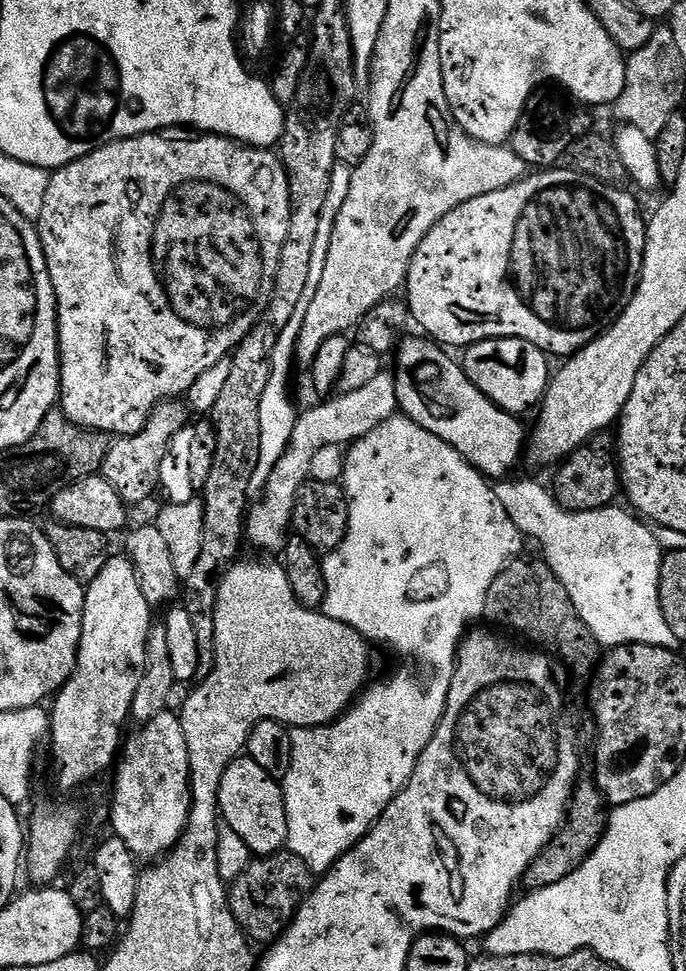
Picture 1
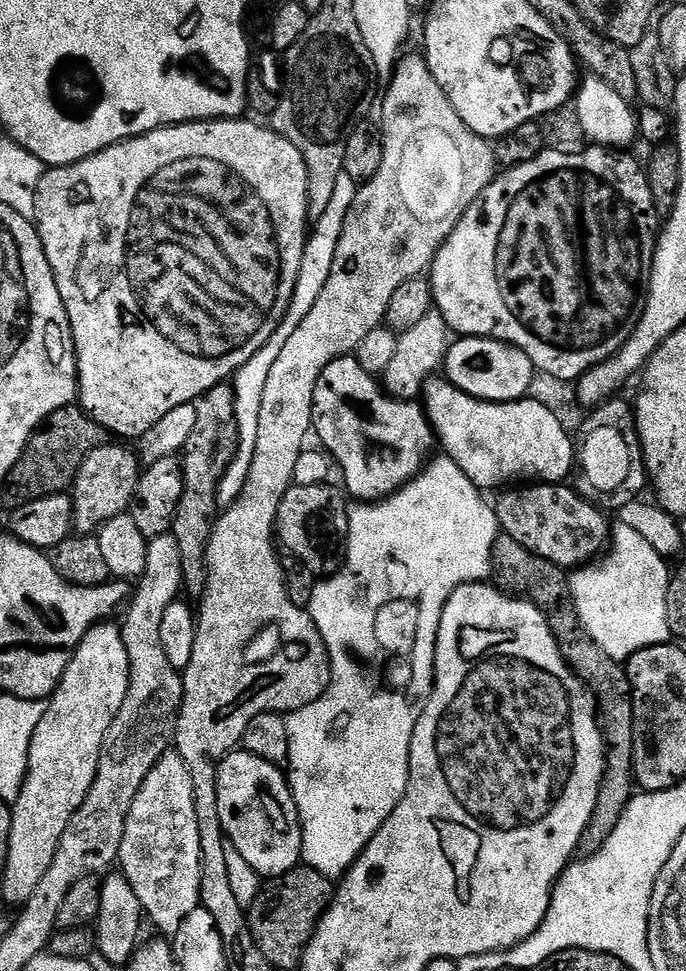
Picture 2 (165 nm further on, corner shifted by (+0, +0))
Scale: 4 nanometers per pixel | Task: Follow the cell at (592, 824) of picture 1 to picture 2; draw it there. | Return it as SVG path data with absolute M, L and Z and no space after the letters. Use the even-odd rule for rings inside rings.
M503 534L496 537L492 567L495 583L503 591L529 600L548 619L550 630L558 642L558 650L576 677L587 684L588 691L596 701L598 719L607 745L606 763L598 790L598 802L582 834L578 849L581 857L593 856L598 854L598 850L602 850L602 846L606 846L606 838L614 834L614 826L618 826L622 814L626 814L626 806L634 795L634 718L630 699L632 685L628 673L625 665L610 658L610 654L606 654L606 650L602 650L602 646L598 646L598 642L590 638L586 626L582 626L582 618L578 618L578 610L572 597L574 588L573 585L568 585L569 573L565 569L546 558L538 558L538 554L526 550L522 542L514 542L514 538Z

